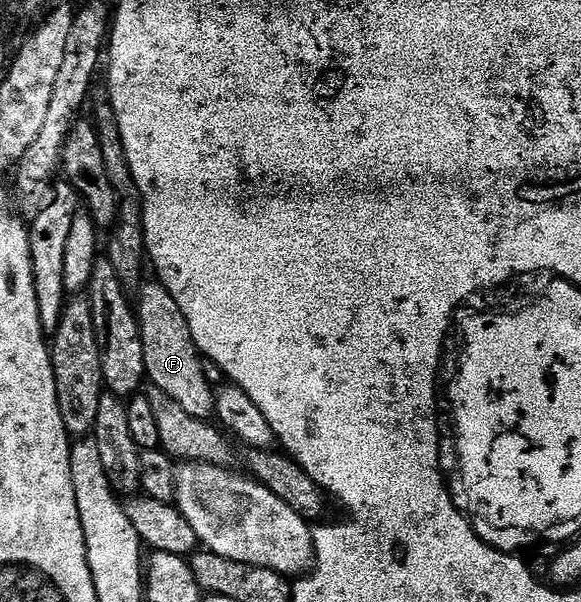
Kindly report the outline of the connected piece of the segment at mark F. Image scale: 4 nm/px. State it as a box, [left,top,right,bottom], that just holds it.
[135,280,215,419]

